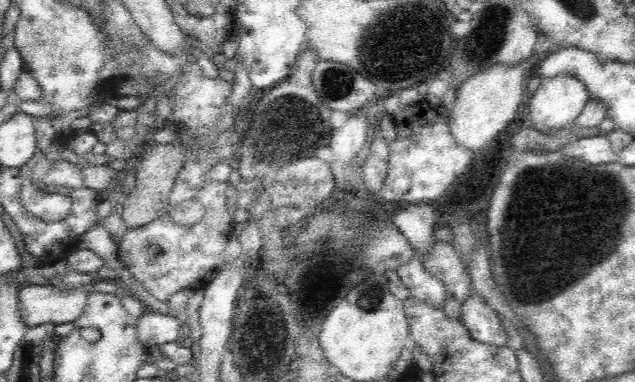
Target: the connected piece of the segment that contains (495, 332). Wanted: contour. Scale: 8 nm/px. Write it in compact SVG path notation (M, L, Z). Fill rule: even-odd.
M473 293L465 299L461 307L462 323L473 339L487 345L505 346L507 336L498 313Z

